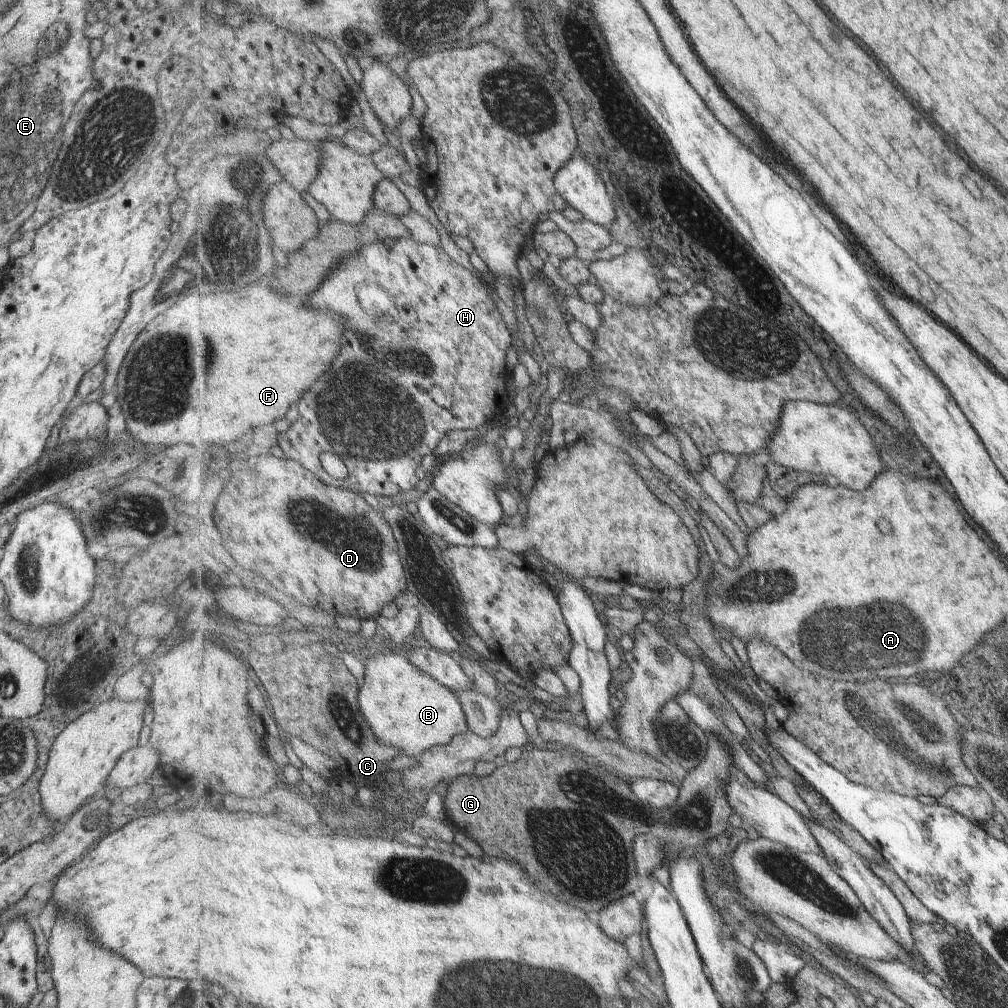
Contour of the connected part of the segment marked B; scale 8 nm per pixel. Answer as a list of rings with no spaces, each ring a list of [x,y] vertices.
[[[395,644],[388,647],[385,652],[373,655],[369,662],[368,676],[362,683],[358,700],[364,710],[364,717],[378,736],[378,740],[386,745],[396,746],[407,756],[420,757],[434,746],[448,746],[456,736],[471,732],[468,716],[459,695],[452,691],[450,686],[436,680],[432,674],[414,666],[414,662],[410,662],[406,653],[400,652]]]

